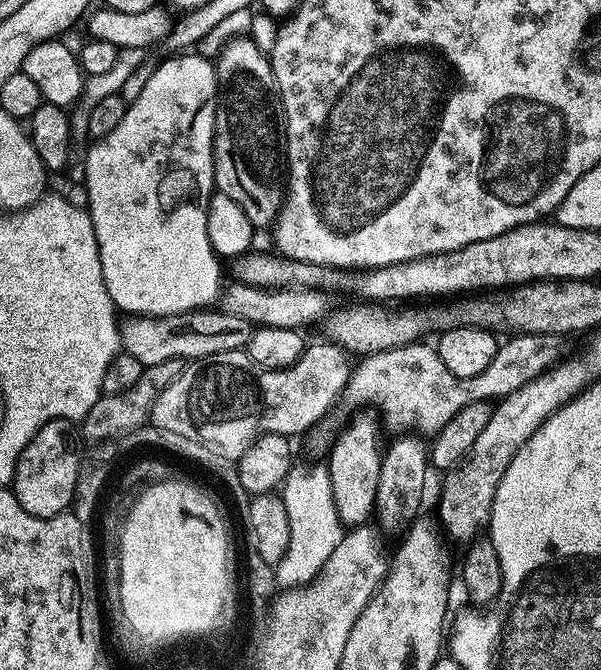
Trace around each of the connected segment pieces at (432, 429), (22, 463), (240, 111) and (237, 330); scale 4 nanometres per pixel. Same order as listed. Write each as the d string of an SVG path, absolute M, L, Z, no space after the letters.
M512 334L505 340L508 341L505 344L503 341L497 347L490 366L486 366L486 370L482 370L482 374L474 374L474 378L469 380L460 380L454 374L450 374L450 370L446 370L442 358L436 353L435 347L428 342L403 344L400 348L373 352L372 355L363 357L359 361L360 365L357 363L353 367L348 384L345 385L342 393L342 404L348 408L360 408L363 404L368 408L377 408L381 418L384 419L385 426L394 432L392 434L415 434L420 438L425 438L424 436L432 438L472 400L492 402L497 398L509 396L514 390L518 390L518 386L524 386L526 382L557 363L562 356L560 353L561 341L553 335Z
M67 420L46 422L30 438L16 463L11 490L18 498L22 510L38 518L50 518L73 507L81 461L76 460L71 446L68 445L68 435L71 434L72 428L73 425Z
M241 35L228 41L220 51L220 55L215 57L214 67L216 69L216 125L212 135L212 178L215 191L226 194L226 198L234 198L242 210L246 210L246 218L250 218L253 229L260 230L273 223L286 191L286 156L282 151L282 141L285 139L284 126L282 123L282 105L280 97L276 91L276 78L272 74L272 62L269 57L255 45L255 42L247 35Z
M219 310L178 312L172 316L132 314L124 319L118 324L123 351L138 358L143 366L164 362L170 358L191 362L210 354L229 352L235 348L243 349L250 342L254 327L246 318L237 318L234 314Z

